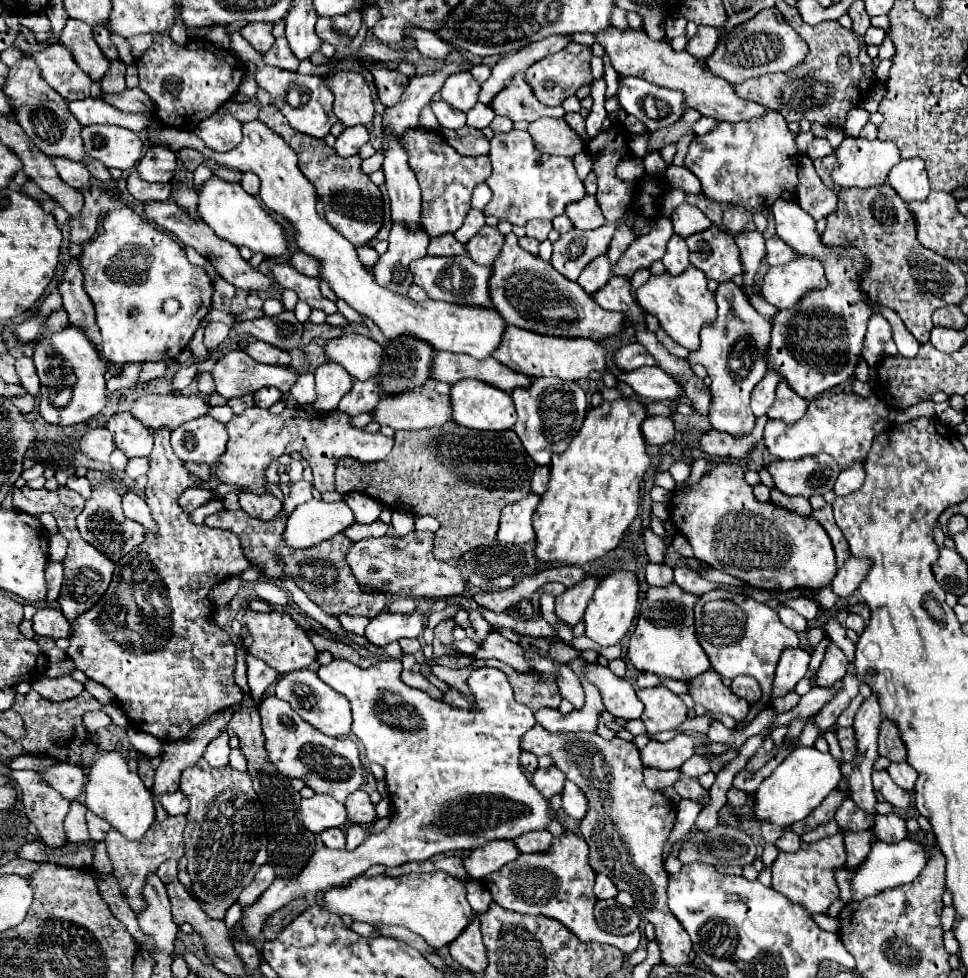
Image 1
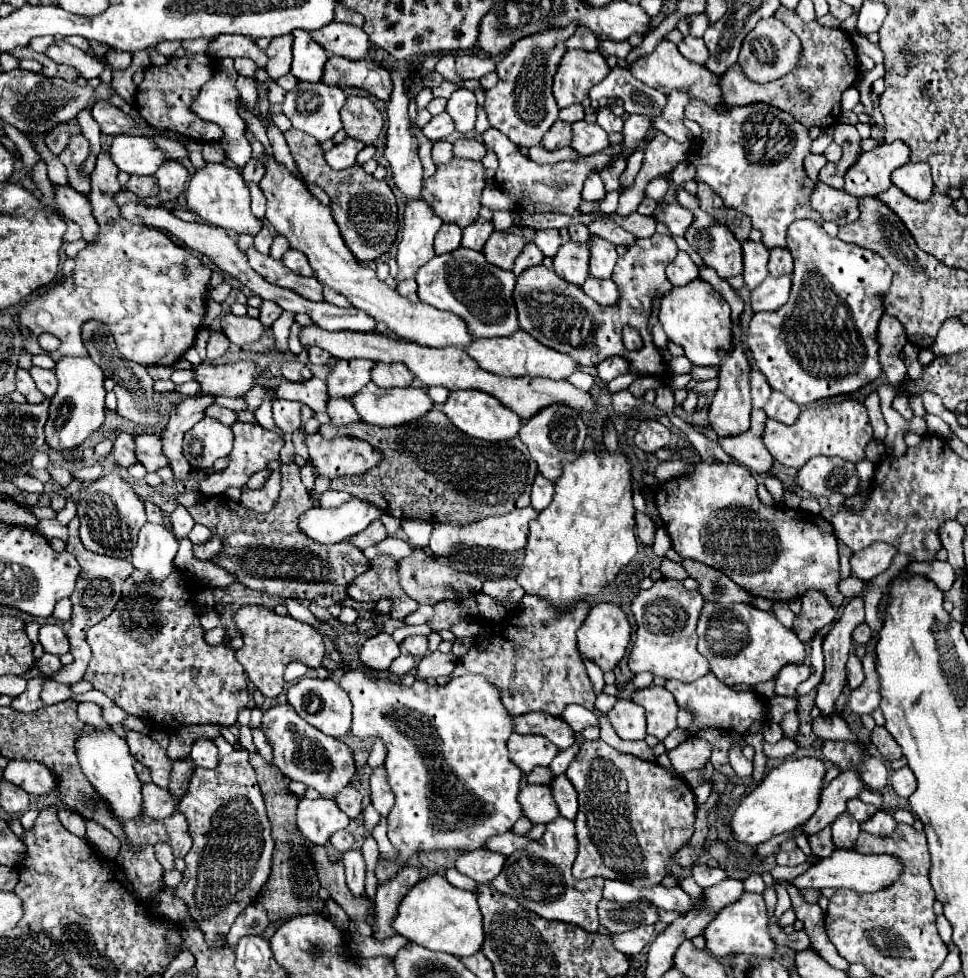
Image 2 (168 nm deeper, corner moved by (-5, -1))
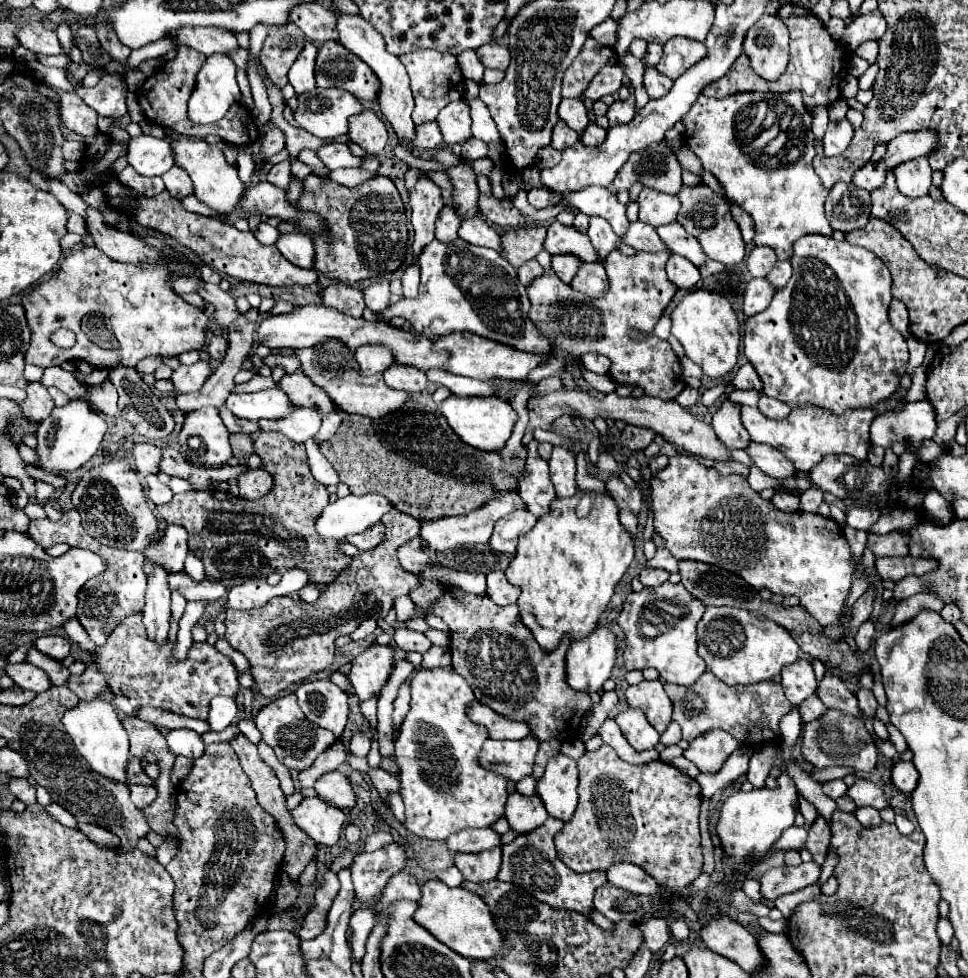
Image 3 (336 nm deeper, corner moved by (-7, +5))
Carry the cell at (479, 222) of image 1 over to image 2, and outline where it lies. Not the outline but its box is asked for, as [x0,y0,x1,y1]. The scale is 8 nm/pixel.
[461,217,493,251]

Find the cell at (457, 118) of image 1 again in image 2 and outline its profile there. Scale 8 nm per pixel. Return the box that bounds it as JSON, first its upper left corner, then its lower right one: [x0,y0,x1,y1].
[421,113,455,143]

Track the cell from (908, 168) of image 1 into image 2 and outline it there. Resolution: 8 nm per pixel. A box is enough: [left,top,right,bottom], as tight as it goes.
[891,163,933,201]

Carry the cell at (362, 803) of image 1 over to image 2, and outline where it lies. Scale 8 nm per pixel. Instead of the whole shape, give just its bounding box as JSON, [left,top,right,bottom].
[335,785,361,819]

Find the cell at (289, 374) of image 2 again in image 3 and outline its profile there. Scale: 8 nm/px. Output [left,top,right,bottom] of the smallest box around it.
[279,371,333,413]

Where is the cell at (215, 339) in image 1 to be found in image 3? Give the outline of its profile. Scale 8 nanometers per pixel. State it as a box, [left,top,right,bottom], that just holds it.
[207,333,229,361]

